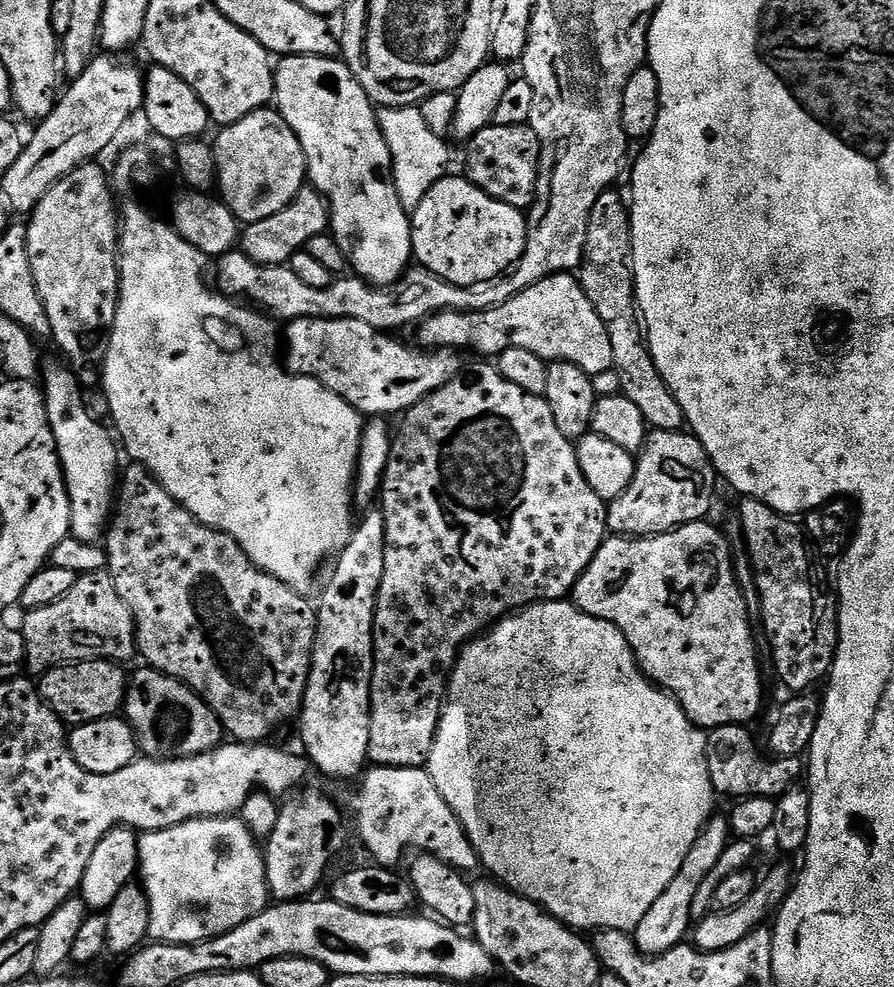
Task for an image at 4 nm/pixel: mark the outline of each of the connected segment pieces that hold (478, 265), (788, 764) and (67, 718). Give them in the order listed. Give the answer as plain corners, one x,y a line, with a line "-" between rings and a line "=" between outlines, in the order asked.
445,175
444,179
438,181
411,213
412,255
419,267
428,269
438,278
469,288
478,282
494,280
516,267
528,241
528,221
521,209
486,195
463,175
452,175
=
727,724
708,732
708,769
712,791
732,798
747,798
749,796
770,796
778,798
785,790
793,787
796,780
805,775
806,764
799,756
794,758
773,758
765,754
756,745
754,737
743,724
=
82,660
62,664
39,677
38,687
45,704
64,721
65,725
89,724
117,715
125,707
130,687
129,677
119,663
110,660

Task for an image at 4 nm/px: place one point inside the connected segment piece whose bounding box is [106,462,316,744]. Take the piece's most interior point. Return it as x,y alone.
206,614

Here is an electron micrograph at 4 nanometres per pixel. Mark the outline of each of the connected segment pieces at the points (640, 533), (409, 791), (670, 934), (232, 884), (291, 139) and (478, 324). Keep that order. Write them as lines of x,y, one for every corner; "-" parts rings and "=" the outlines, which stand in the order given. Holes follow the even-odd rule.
649,431
644,449
636,456
636,469
630,486
618,498
607,501
608,531
614,536
643,538
661,536
681,528
683,524
694,524
705,519
712,508
712,495
716,492
718,477
712,467
712,460
706,454
702,442
691,431
658,432
=
372,766
363,773
356,786
356,793
352,796
352,816
356,819
356,828
360,831
365,850
376,859
373,861
379,867
395,869
396,863
413,850
436,856
465,874
481,867
480,857
462,822
458,822
454,810
446,806
446,798
438,794
438,786
434,786
434,778
430,778
427,767
=
713,814
698,834
694,846
690,846
690,854
686,854
686,859
682,862
678,875
674,877
674,882
670,882
670,886
666,886
665,892
658,897
658,902
654,902
654,906
650,906
649,912
642,917
642,922
638,922
634,939
636,941
636,949
641,954
645,956
661,956
664,952
669,952
671,948
676,948
680,944
685,943
686,937
684,935
687,932
689,935
690,925
694,920
692,907
694,906
694,897
698,894
698,886
702,886
702,881
709,876
710,870
714,870
714,866
718,863
718,858
722,858
722,854
727,850
732,839
732,825
729,817
727,815
=
235,815
230,816
211,816
208,820
187,820
173,828
166,830
158,830
155,832
145,832
140,836
141,849
147,850
146,856
153,860
156,864
176,864
176,881
168,880
163,884
162,881
148,880
143,881
142,887
150,902
150,936
153,941
163,942
165,944
197,944
203,940
209,940
215,936
226,934
230,930
234,930
234,926
242,926
242,922
246,922
250,918
254,918
258,913
264,911
270,904
270,893
268,890
268,878
266,876
266,866
264,865
264,853
257,838
252,835
250,829
243,823
240,818
-
165,888
166,891
176,891
176,904
172,904
169,908
160,908
160,900
155,896
155,892
160,892
=
275,107
259,108
238,122
221,127
214,139
212,149
216,159
216,179
218,192
228,209
236,215
241,225
262,222
262,218
270,218
270,214
278,214
305,187
308,174
308,159
304,157
302,142
298,142
298,134
290,130
=
556,272
552,276
542,278
542,282
534,282
526,290
514,294
502,306
494,306
490,310
481,312
435,312
426,320
420,321
419,347
424,350
461,350
469,348
477,352
480,358
495,358
506,350
530,350
530,354
538,354
538,358
549,362
563,362
576,364
588,376
597,376
603,372
613,371
612,359
614,350
610,346
610,334
606,334
606,326
594,310
590,298
582,290
579,279
566,272

